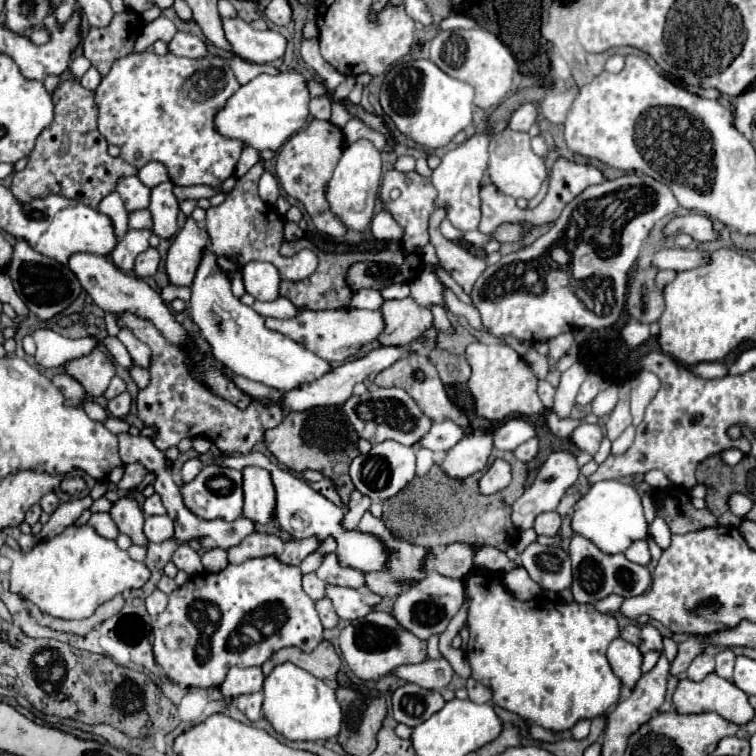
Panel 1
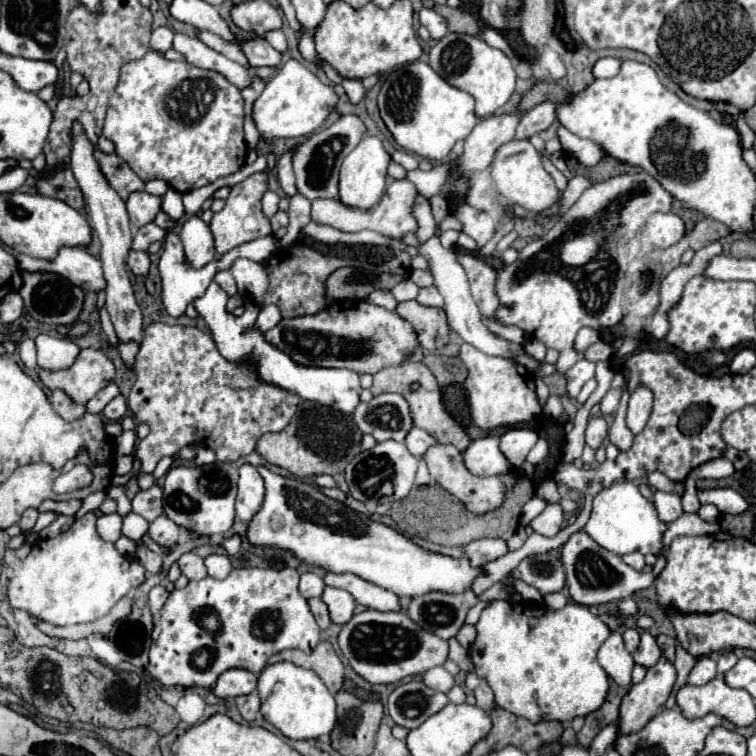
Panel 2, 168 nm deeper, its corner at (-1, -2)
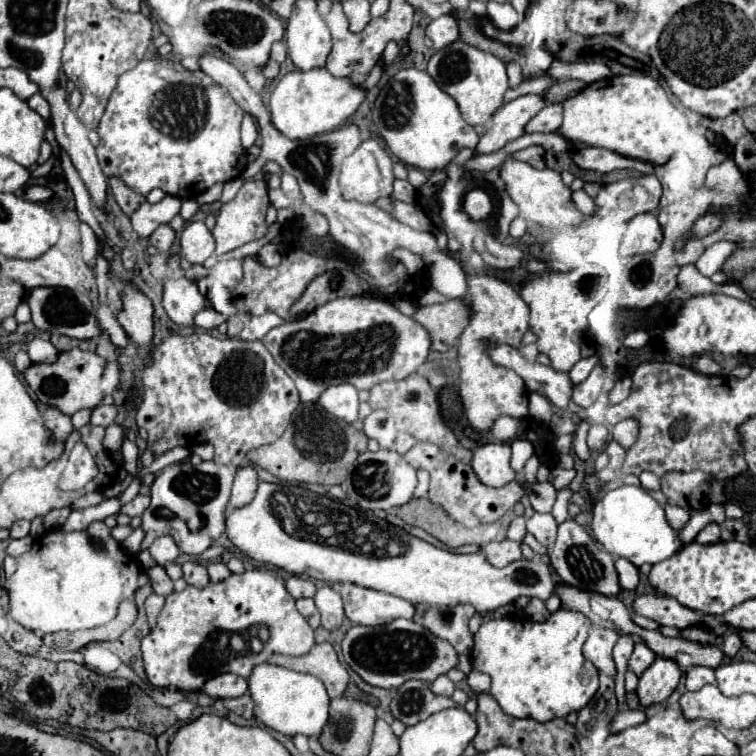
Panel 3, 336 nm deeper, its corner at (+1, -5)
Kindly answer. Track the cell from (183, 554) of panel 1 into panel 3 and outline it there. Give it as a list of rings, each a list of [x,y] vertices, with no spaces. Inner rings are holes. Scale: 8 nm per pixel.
[[[184,563],[184,565],[182,565],[182,571],[184,571],[186,583],[188,583],[188,585],[194,585],[194,587],[198,587],[198,589],[202,589],[202,587],[210,581],[206,567],[200,565],[200,563]]]

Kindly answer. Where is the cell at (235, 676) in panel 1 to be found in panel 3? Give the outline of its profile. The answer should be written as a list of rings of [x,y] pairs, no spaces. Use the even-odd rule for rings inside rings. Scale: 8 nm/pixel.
[[[222,673],[222,675],[216,675],[216,677],[208,679],[202,689],[214,699],[240,697],[248,691],[248,681],[234,675],[234,673]]]

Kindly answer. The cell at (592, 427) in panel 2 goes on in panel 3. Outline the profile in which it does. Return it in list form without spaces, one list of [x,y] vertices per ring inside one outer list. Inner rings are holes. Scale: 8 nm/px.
[[[592,425],[590,427],[590,431],[588,431],[588,447],[590,447],[590,451],[604,449],[608,439],[610,439],[610,435],[608,435],[608,429],[604,425]]]

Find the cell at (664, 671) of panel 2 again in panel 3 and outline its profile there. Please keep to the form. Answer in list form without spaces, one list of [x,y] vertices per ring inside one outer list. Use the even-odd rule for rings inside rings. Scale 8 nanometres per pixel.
[[[656,657],[656,661],[640,677],[640,683],[638,683],[640,703],[646,707],[654,703],[664,703],[670,697],[670,693],[676,689],[680,677],[682,677],[682,671],[676,665],[676,661]]]

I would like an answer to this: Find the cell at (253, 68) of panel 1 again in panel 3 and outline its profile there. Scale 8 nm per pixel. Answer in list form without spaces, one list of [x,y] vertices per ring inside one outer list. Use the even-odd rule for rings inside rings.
[[[244,115],[244,121],[242,121],[242,145],[244,145],[244,149],[250,149],[256,141],[256,137],[258,137],[256,121],[250,115]]]

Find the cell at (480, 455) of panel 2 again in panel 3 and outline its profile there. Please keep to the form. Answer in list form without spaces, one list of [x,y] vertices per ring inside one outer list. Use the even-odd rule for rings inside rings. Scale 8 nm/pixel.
[[[488,443],[474,451],[472,469],[478,479],[488,487],[504,487],[516,479],[510,467],[510,443]]]

